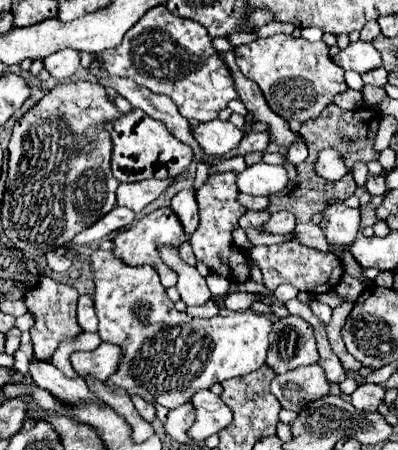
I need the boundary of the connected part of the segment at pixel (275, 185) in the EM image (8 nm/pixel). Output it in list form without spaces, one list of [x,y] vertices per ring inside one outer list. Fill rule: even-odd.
[[[257,162],[247,166],[243,172],[237,172],[237,188],[243,194],[251,196],[269,196],[281,192],[287,186],[287,170],[283,166],[273,166]]]

